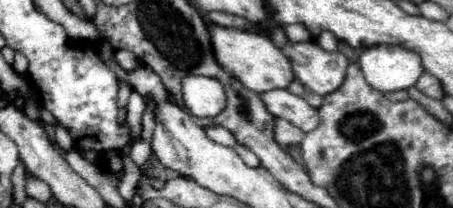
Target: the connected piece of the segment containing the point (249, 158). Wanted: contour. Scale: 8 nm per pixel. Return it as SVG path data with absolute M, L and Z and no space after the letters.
M234 139L232 143L234 143L232 147L234 147L236 151L238 151L238 155L240 155L242 159L244 159L244 163L246 163L246 165L250 165L250 167L258 167L258 165L260 165L260 161L258 161L258 157L256 157L256 155L254 155L252 151L248 151L248 149L246 149L244 145L240 145L240 143L236 141L236 139Z

